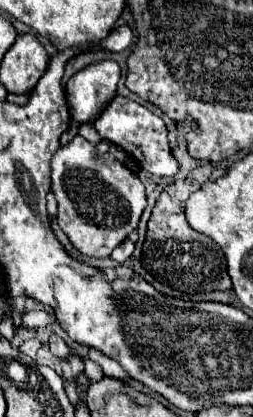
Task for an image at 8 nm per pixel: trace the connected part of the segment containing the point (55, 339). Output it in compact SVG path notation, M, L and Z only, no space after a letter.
M51 334L51 338L49 338L49 348L51 348L51 352L53 352L55 356L59 356L59 358L65 358L65 356L71 354L69 346L67 346L57 334Z

